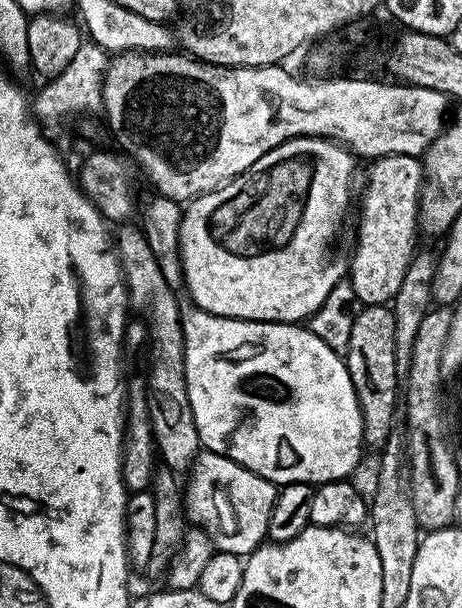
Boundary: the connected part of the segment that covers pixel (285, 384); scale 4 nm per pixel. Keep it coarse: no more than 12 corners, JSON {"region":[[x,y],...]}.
{"region":[[183,207],[142,229],[180,310],[201,447],[279,486],[353,477],[345,359],[301,323],[208,314]]}

